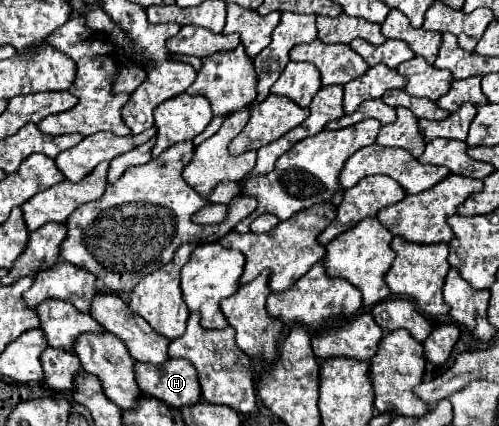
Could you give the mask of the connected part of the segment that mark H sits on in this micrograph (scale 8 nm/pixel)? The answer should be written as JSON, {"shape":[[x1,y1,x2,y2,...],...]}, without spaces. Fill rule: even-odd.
{"shape":[[169,358,159,366,135,362,135,374,143,394,169,406,181,408,201,400,197,370,185,358]]}

